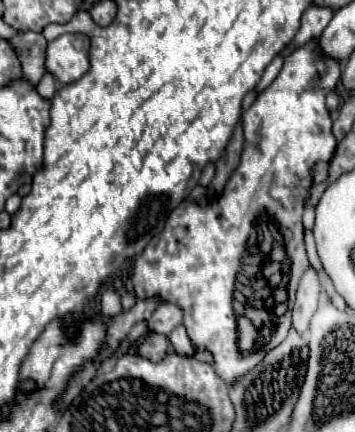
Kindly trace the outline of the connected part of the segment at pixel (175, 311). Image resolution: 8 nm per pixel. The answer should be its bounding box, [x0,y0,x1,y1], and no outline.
[150,303,184,335]

